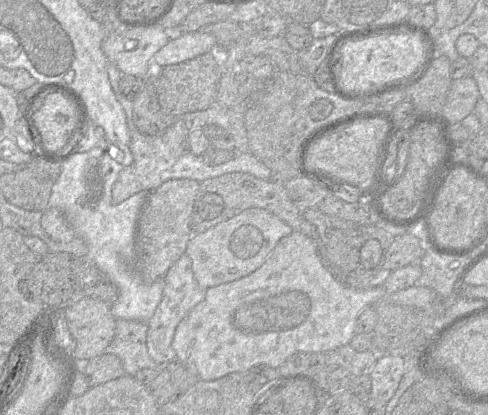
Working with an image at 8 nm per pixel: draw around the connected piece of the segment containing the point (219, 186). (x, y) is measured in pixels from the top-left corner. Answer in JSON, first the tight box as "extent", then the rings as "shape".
{"extent":[190,172,318,244],"shape":[[[244,172],[226,173],[199,183],[190,215],[190,230],[192,234],[202,233],[249,208],[265,209],[273,213],[294,231],[313,238],[318,244],[317,230],[303,218],[302,210],[293,203],[282,183],[273,179],[260,179]]]}

